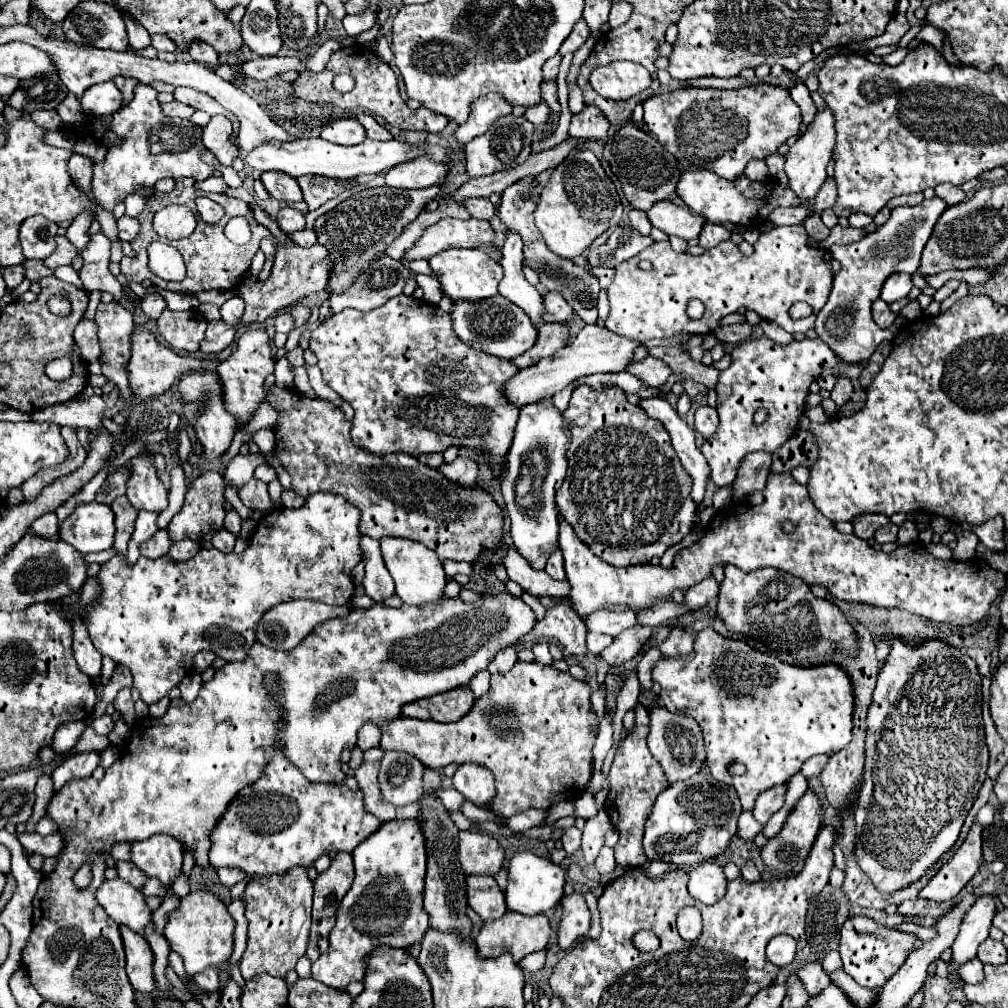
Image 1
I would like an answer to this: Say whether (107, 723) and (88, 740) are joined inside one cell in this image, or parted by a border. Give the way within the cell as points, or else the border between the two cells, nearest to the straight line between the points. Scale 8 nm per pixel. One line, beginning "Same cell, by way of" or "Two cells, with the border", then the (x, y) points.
Two cells, with the border (93, 717), (94, 723), (92, 723), (92, 725), (95, 729), (95, 732), (103, 736), (108, 736)

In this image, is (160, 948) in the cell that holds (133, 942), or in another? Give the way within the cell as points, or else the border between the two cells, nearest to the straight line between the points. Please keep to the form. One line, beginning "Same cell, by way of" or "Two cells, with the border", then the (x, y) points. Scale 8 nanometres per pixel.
Two cells, with the border (143, 934), (144, 937), (147, 939), (147, 942), (149, 942), (149, 946), (151, 947), (151, 950), (154, 954), (154, 975), (156, 980), (157, 991)

